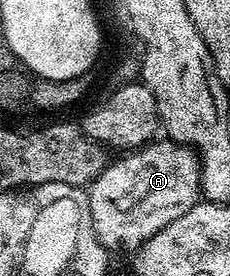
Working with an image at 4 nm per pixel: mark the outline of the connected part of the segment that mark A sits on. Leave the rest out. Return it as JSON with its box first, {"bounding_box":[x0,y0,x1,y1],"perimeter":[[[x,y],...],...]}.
{"bounding_box":[89,141,201,253],"perimeter":[[[152,141],[130,153],[124,154],[123,159],[108,162],[107,168],[101,172],[89,185],[91,196],[91,216],[93,229],[97,233],[97,241],[106,247],[108,252],[128,251],[134,253],[149,237],[161,233],[165,225],[177,221],[195,204],[200,202],[201,188],[199,186],[199,157],[190,147],[174,141]]]}

